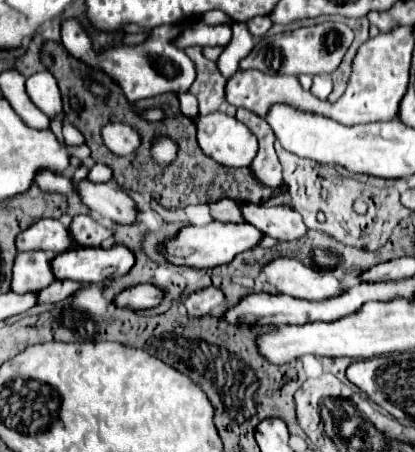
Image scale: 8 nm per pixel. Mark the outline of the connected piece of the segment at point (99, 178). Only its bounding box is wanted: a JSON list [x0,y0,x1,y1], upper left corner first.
[88,162,112,182]

